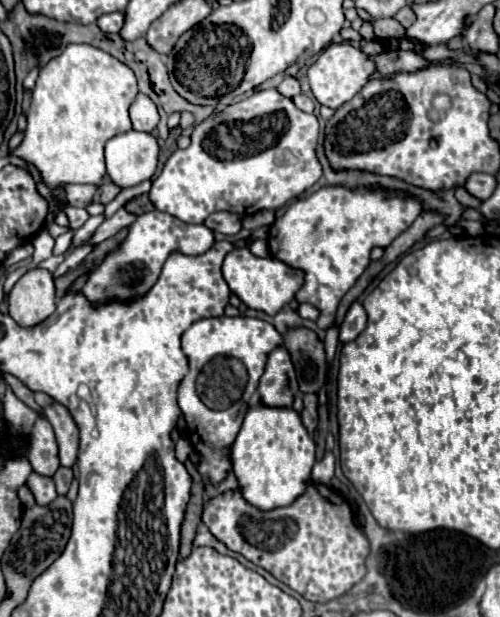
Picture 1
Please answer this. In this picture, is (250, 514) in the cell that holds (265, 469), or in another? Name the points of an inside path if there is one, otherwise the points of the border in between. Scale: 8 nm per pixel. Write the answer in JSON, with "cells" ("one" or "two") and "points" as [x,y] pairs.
{"cells":"two","points":[[239,486],[246,501],[262,508],[264,511],[291,505],[302,495],[307,487]]}

